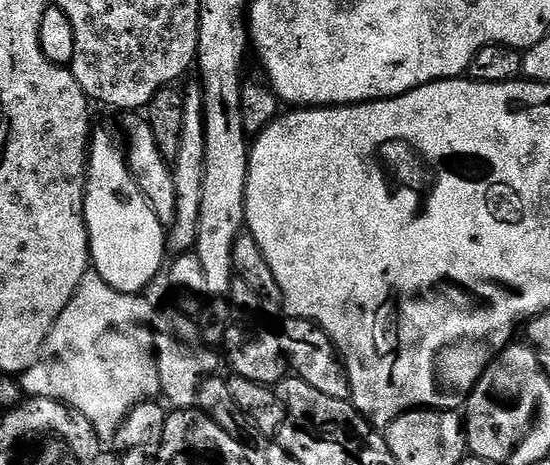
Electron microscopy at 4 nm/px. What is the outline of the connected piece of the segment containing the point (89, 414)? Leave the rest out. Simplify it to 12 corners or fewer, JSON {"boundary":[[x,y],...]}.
{"boundary":[[88,270],[21,376],[100,444],[160,394],[151,303]]}

